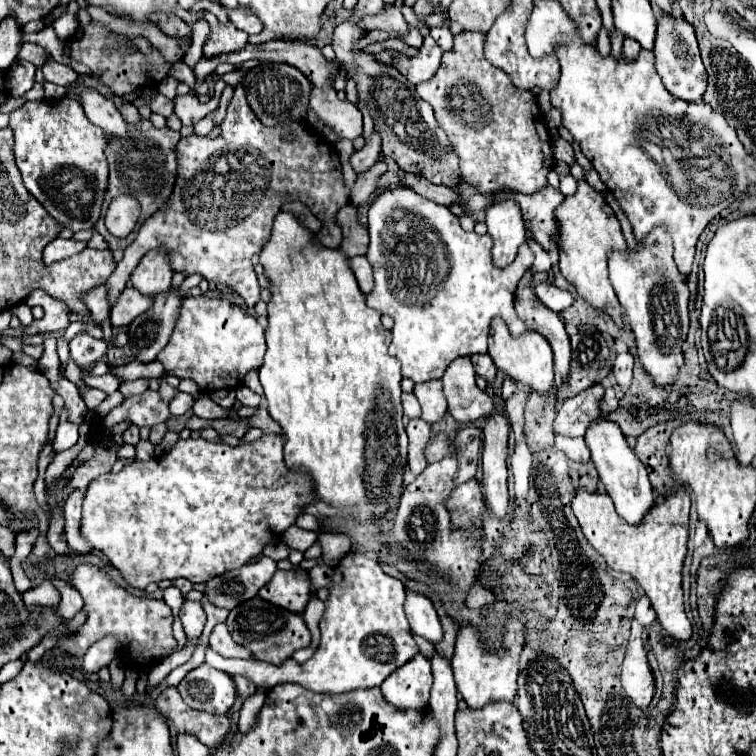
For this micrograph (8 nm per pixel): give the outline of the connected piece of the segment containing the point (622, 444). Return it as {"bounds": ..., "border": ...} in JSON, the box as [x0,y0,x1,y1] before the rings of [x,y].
{"bounds":[584,417,654,525],"border":[[[604,417],[594,419],[584,437],[586,437],[586,445],[592,451],[592,461],[600,473],[606,493],[612,497],[612,501],[616,505],[618,515],[622,519],[626,519],[626,523],[638,525],[644,519],[646,511],[654,505],[654,493],[652,493],[652,485],[648,481],[646,467],[636,457],[636,453],[628,447],[626,437],[622,435],[620,427],[614,421],[608,421]]]}

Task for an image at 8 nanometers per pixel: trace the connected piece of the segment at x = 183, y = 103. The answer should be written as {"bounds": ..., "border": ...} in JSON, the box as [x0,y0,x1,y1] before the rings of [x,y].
{"bounds":[174,79,225,125],"border":[[[222,79],[215,83],[215,94],[208,103],[200,103],[194,93],[178,95],[174,99],[174,113],[178,115],[178,119],[184,125],[194,125],[196,121],[200,121],[202,117],[206,117],[210,111],[214,111],[218,107],[225,85]]]}

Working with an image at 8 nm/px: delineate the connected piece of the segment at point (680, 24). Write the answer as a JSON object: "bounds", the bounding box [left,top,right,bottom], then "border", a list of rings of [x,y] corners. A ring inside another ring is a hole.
{"bounds":[652,13,706,103],"border":[[[656,13],[656,41],[652,53],[656,57],[656,73],[660,75],[664,87],[678,99],[698,103],[706,89],[706,69],[700,59],[694,29],[690,23],[686,23],[682,13]]]}

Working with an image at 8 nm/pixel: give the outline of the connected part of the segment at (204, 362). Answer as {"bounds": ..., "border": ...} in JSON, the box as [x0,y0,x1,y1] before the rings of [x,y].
{"bounds":[158,295,264,393],"border":[[[200,295],[184,299],[180,319],[168,345],[158,353],[158,361],[168,375],[192,379],[204,393],[210,393],[216,389],[240,387],[248,371],[262,367],[264,349],[264,329],[256,317],[246,315],[244,309],[228,299],[208,299]]]}

